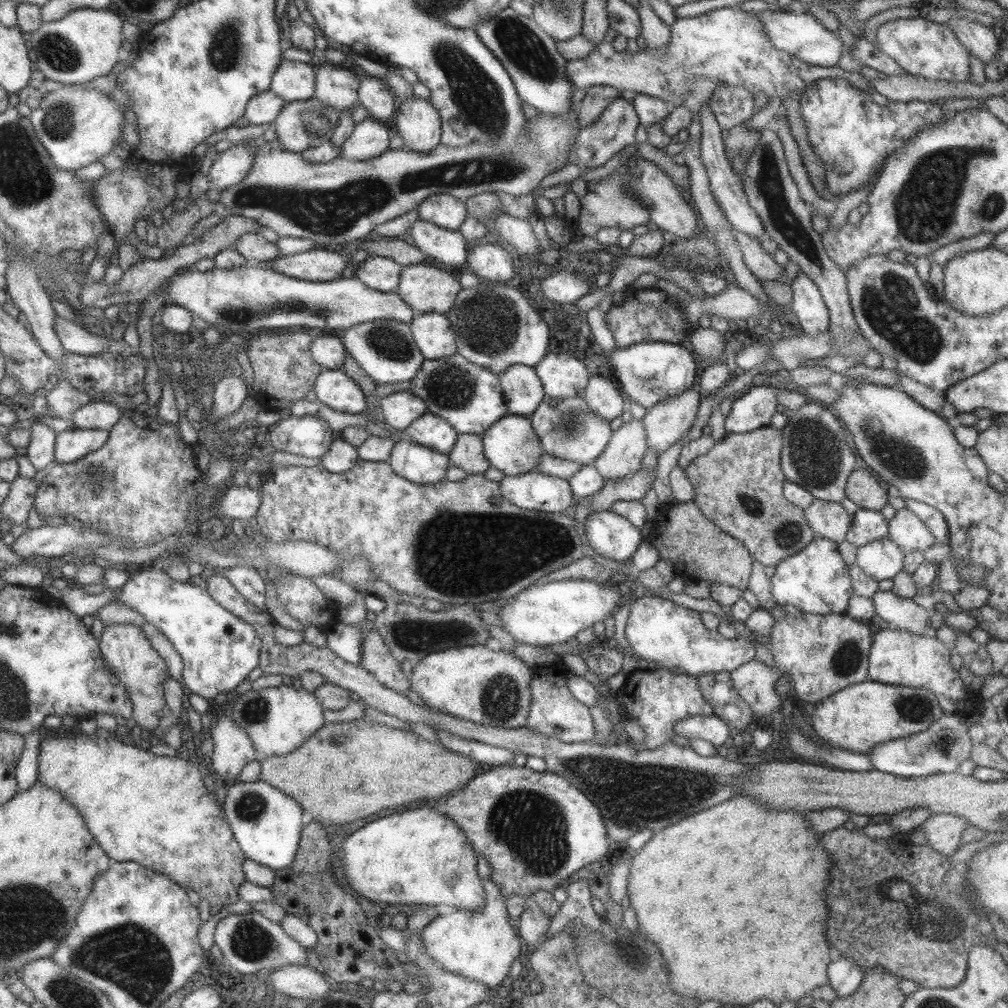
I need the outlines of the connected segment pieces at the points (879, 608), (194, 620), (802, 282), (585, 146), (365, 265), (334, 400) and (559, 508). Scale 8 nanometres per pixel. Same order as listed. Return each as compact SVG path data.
M878 590L871 598L874 614L896 630L905 630L917 636L933 635L929 627L930 612L909 598L899 598L891 591Z
M156 566L151 570L142 570L134 576L129 576L118 589L113 600L136 610L145 623L154 626L161 635L165 635L167 641L177 651L182 659L181 680L193 694L198 694L206 700L213 700L216 694L233 691L235 687L245 680L249 672L258 666L261 641L250 624L233 616L229 611L219 606L197 581L179 582L169 578L162 567Z
M803 273L796 274L789 283L793 294L789 305L802 332L807 336L817 336L828 330L829 312L816 284Z
M618 96L611 104L607 105L607 108L601 111L599 118L594 123L578 131L567 154L567 162L581 170L604 165L625 146L636 144L635 128L637 128L637 124L638 116L632 103Z
M370 256L350 270L367 288L378 292L395 292L398 289L402 264L383 256Z
M322 369L312 390L319 402L333 410L351 414L366 410L365 395L341 369Z
M537 470L504 476L498 482L498 489L511 504L537 512L566 513L574 498L567 480Z

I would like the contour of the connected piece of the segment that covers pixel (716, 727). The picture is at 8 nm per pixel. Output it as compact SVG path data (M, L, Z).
M715 714L709 716L694 715L679 720L673 731L687 739L700 738L710 742L715 748L720 748L733 732Z

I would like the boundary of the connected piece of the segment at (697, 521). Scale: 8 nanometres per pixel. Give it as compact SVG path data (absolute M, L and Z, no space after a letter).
M692 501L661 505L648 539L661 558L672 562L675 571L685 570L685 574L697 576L709 583L727 583L740 591L747 589L754 561L751 554L739 540L707 520Z

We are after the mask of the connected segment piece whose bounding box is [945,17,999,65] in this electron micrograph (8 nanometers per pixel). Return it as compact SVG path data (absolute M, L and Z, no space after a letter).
M951 17L945 24L952 28L953 34L964 49L978 58L983 65L991 58L997 57L999 40L995 38L995 32L991 26L985 27L965 17Z

